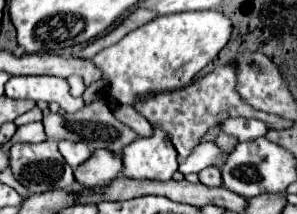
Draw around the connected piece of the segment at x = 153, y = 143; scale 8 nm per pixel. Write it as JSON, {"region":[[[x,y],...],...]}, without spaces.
{"region":[[[152,126],[152,136],[136,138],[132,144],[124,146],[124,176],[128,178],[148,178],[148,180],[172,180],[172,174],[178,170],[178,154],[168,138],[168,134],[160,126]]]}

